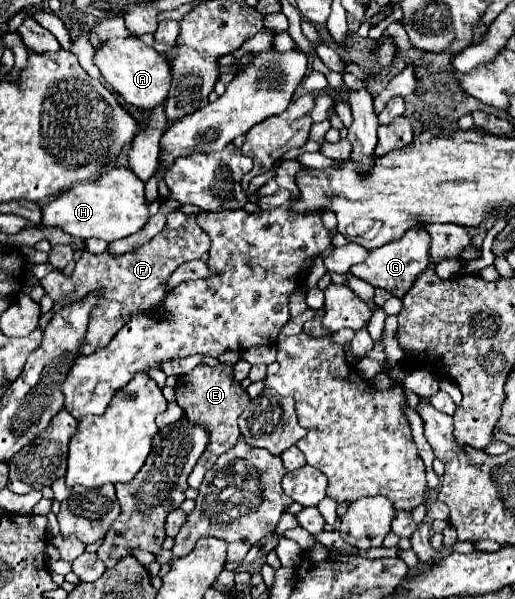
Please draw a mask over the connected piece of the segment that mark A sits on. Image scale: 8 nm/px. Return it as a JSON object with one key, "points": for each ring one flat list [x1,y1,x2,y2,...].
{"points":[[113,38,95,50,95,66,101,70,105,82,127,102,137,108,153,110,157,104,165,102,169,92,169,62,155,52,151,46,143,44,139,38]]}

